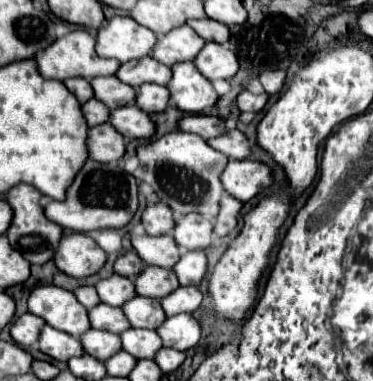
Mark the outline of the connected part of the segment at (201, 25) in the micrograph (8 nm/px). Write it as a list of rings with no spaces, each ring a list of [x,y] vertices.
[[[205,18],[205,20],[191,20],[187,22],[203,40],[207,42],[217,42],[217,44],[225,44],[229,40],[229,28],[225,24],[219,24],[211,18]]]

